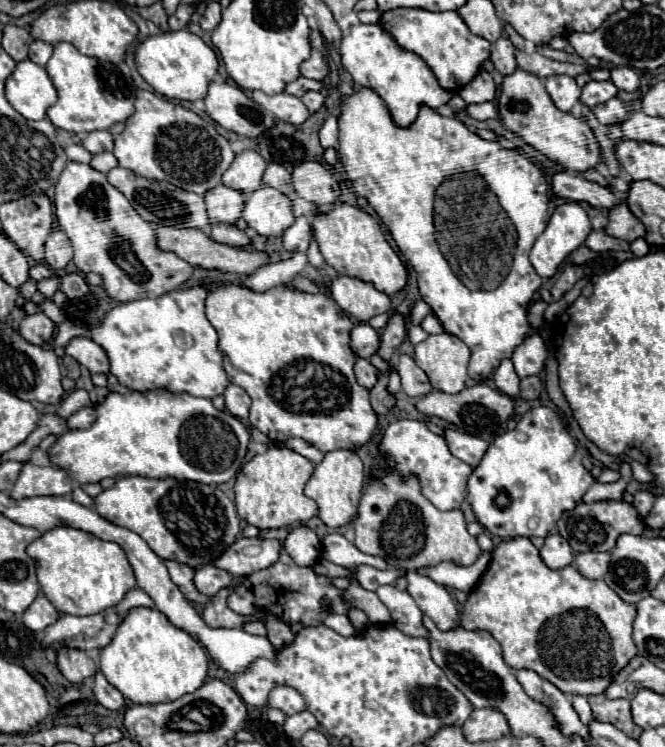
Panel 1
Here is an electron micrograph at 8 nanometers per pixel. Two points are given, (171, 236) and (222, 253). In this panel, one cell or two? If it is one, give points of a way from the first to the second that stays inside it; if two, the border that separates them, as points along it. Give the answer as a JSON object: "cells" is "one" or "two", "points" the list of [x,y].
{"cells":"one","points":[[202,243]]}

